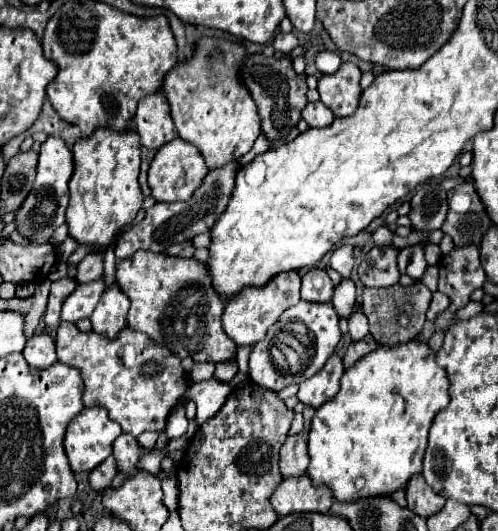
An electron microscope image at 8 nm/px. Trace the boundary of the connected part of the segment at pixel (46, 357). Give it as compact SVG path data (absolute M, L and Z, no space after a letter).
M45 333L33 335L23 349L23 357L25 357L29 367L45 369L57 361L55 341L51 339L51 335L45 335Z

